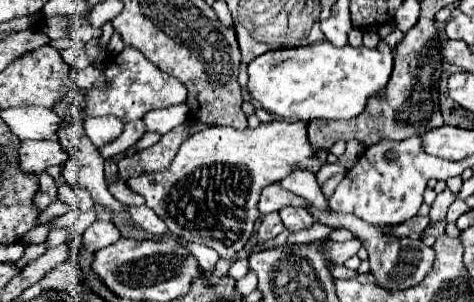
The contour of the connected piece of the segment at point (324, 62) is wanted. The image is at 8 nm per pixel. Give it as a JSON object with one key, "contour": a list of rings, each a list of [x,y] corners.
{"contour":[[[385,23],[377,29],[379,43],[377,47],[369,49],[365,45],[361,47],[333,47],[333,43],[319,41],[307,47],[291,47],[291,49],[277,49],[263,53],[261,57],[255,57],[249,63],[249,93],[253,101],[261,103],[269,113],[285,119],[285,121],[313,121],[313,119],[353,119],[363,109],[369,97],[385,91],[385,85],[389,81],[389,75],[393,71],[393,47],[385,43],[385,37],[391,35],[395,29],[393,23]]]}

